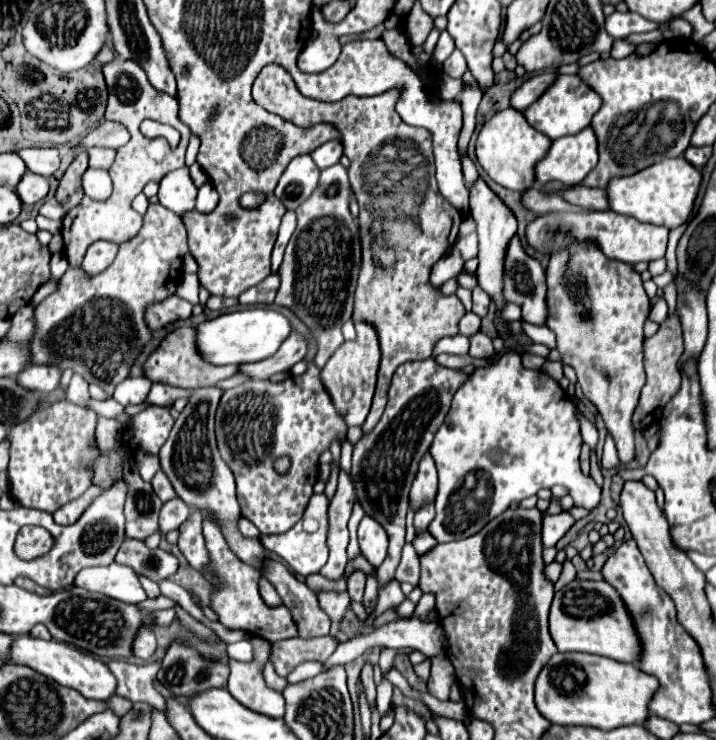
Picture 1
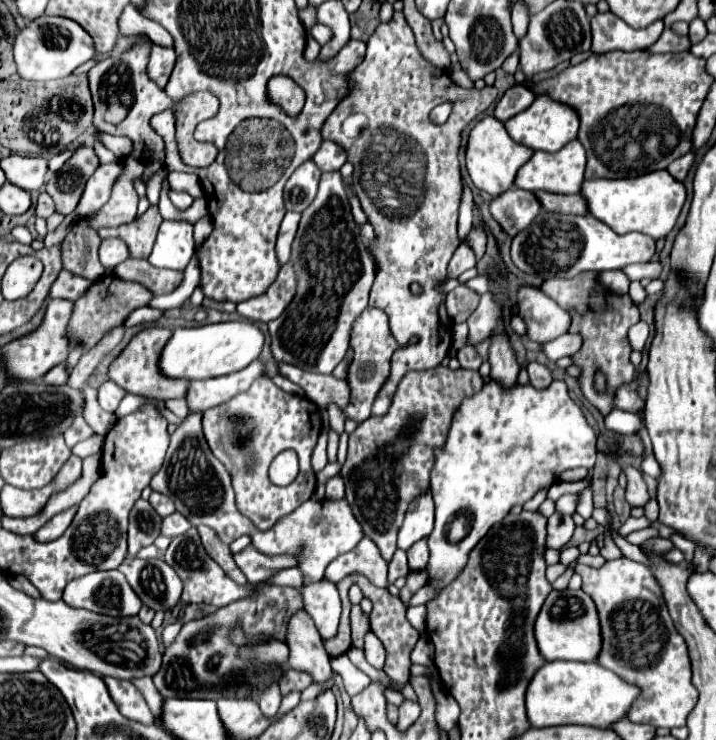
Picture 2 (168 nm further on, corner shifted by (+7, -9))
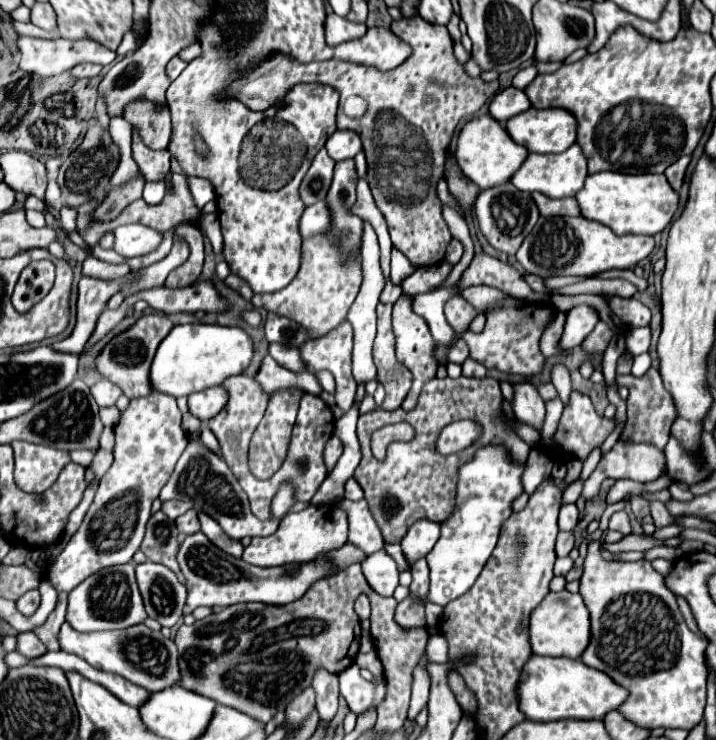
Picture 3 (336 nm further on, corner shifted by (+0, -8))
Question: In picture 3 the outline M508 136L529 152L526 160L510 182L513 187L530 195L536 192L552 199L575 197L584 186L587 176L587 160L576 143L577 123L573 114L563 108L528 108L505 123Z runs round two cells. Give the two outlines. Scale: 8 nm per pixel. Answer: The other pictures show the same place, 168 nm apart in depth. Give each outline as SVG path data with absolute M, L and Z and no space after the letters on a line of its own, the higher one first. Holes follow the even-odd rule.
M528 108L516 116L512 116L505 123L505 131L508 136L529 153L538 154L560 154L572 144L576 143L577 123L573 114L563 108Z
M577 143L560 154L529 153L524 163L514 172L510 182L513 187L530 195L536 192L552 199L575 197L584 186L587 176L587 160Z

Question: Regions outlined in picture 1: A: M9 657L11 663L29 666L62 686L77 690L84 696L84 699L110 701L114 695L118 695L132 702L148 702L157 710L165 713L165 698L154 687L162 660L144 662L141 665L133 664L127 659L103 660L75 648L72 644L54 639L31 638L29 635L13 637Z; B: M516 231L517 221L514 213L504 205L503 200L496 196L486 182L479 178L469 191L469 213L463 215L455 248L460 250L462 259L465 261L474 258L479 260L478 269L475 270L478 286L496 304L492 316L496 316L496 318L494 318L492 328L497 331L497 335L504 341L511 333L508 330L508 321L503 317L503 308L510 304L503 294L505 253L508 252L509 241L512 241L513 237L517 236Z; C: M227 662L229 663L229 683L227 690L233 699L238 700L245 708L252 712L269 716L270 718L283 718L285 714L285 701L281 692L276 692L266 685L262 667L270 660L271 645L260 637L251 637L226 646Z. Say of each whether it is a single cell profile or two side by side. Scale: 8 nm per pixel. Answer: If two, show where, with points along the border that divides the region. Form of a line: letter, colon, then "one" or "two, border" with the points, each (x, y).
A: two, border (105, 660), (104, 662), (116, 679), (116, 694)
B: two, border (470, 212), (477, 231), (477, 257)
C: two, border (250, 638), (254, 649), (254, 656), (250, 660), (239, 661), (227, 658)

